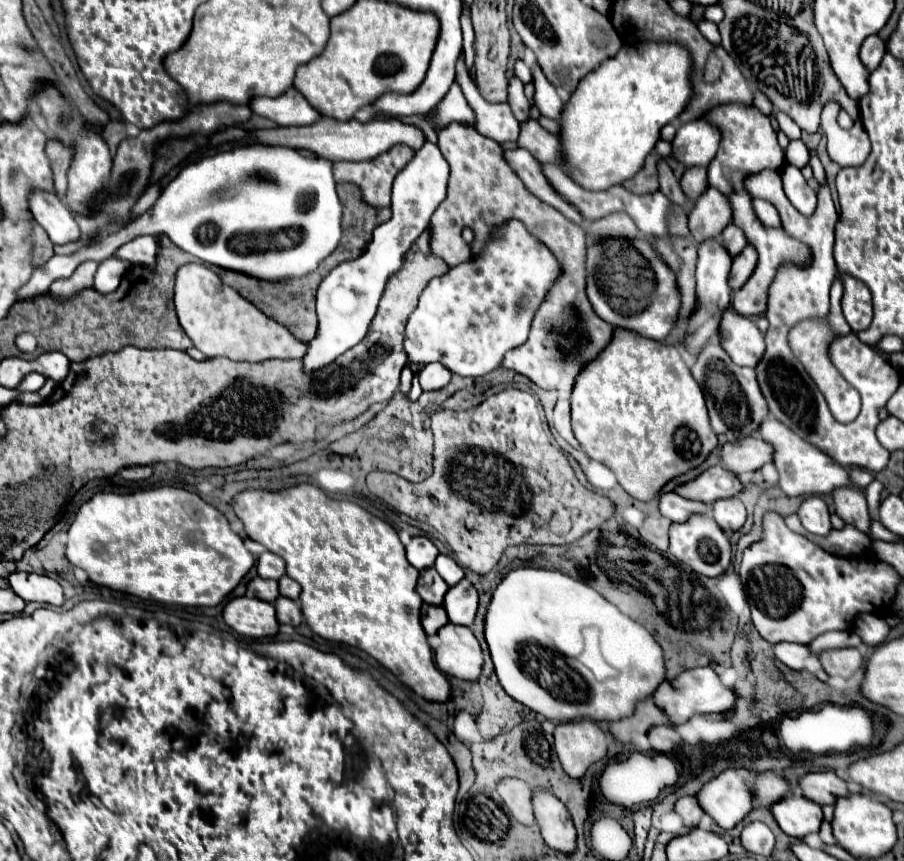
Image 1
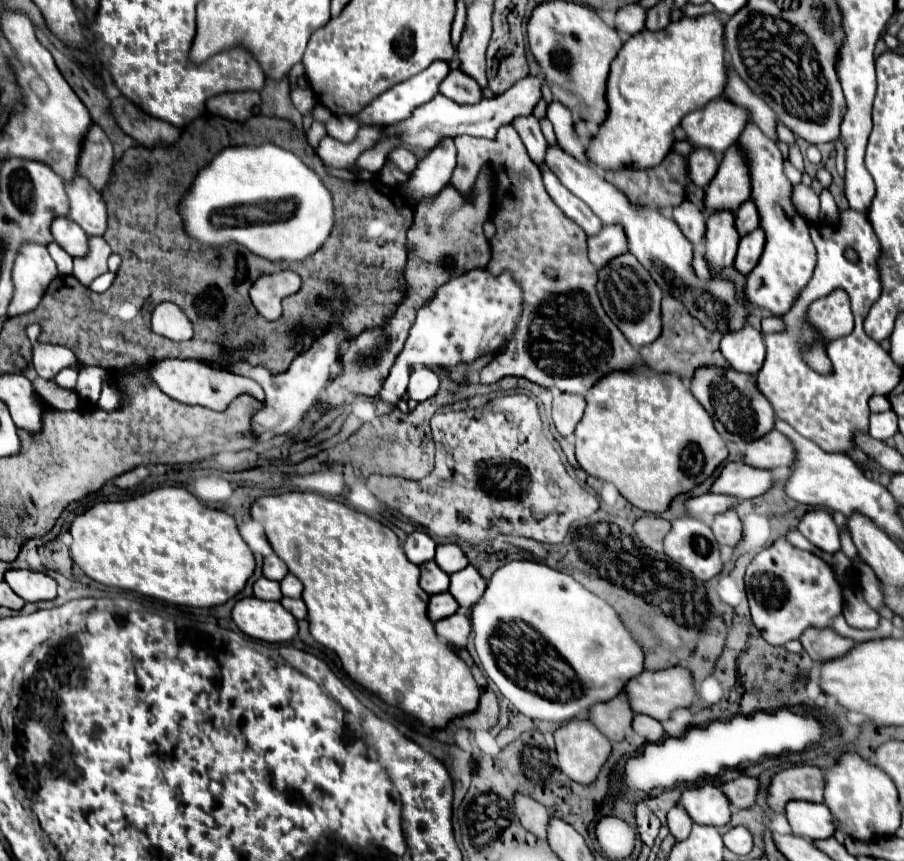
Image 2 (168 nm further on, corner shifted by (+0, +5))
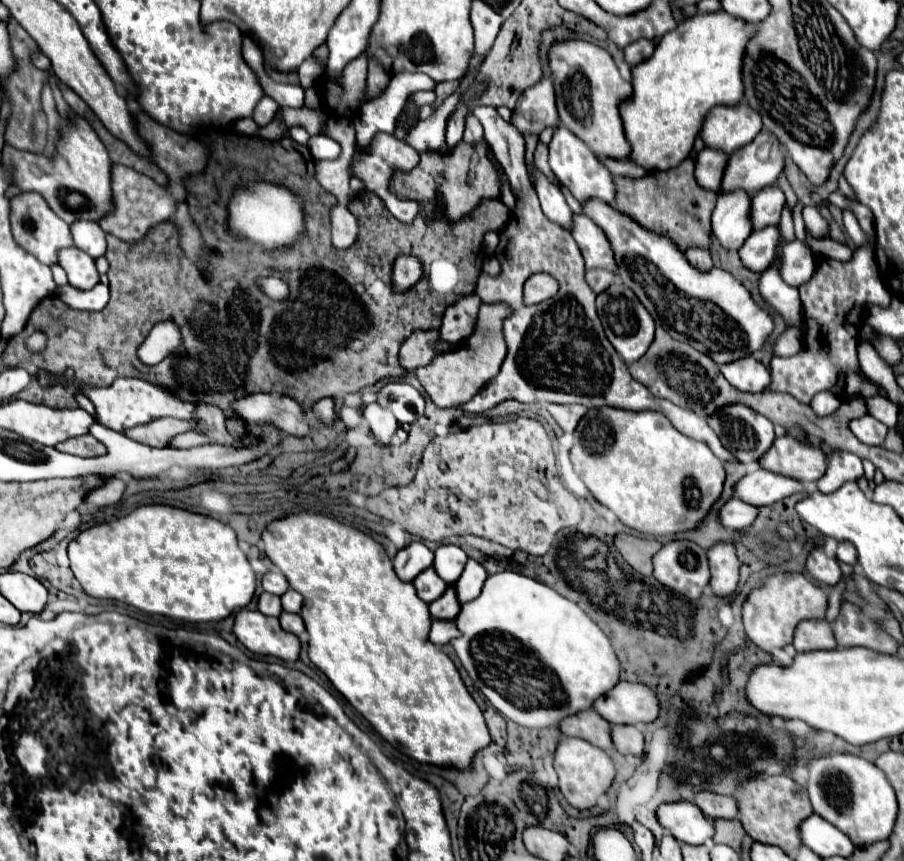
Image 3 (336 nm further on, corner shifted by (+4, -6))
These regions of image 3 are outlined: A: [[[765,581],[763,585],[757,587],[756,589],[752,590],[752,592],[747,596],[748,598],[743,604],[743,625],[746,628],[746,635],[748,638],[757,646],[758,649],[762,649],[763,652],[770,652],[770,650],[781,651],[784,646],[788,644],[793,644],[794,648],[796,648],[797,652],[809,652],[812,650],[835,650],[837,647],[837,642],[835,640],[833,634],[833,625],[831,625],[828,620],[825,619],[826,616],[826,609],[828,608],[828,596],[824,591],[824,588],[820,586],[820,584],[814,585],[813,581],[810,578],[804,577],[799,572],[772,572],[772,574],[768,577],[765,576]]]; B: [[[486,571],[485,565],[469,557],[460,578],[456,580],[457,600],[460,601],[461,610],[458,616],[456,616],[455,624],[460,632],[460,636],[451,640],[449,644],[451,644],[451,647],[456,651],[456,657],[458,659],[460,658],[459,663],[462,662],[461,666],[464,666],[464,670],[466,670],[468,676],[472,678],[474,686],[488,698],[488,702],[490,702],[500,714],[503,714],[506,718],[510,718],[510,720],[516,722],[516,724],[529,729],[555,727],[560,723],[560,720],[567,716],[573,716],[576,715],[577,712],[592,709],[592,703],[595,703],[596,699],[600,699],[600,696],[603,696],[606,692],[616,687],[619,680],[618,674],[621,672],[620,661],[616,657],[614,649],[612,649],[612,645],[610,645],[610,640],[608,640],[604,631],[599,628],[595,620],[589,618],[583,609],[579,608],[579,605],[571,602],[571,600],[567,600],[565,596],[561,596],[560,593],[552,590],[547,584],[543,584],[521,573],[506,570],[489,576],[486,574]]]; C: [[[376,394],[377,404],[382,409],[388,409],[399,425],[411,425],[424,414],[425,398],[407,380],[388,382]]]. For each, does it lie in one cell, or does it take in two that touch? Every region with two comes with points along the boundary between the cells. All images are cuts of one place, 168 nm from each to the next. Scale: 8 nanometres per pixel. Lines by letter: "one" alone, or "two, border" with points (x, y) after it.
A: two, border (824, 619), (807, 618), (801, 620), (794, 628), (793, 643)
B: two, border (488, 575), (475, 598), (461, 605)
C: one

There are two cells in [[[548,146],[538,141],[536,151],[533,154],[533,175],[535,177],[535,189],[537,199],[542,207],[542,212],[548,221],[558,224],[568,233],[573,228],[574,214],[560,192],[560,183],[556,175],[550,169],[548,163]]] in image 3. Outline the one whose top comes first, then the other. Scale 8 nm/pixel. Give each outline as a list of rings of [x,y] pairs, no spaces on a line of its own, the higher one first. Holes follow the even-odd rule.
[[[538,141],[536,151],[533,154],[533,163],[534,167],[537,167],[537,170],[542,172],[544,176],[547,177],[547,180],[550,181],[553,185],[556,185],[558,189],[560,189],[560,183],[558,179],[556,179],[556,175],[550,169],[548,163],[548,146],[542,143],[542,141]]]
[[[537,167],[533,168],[533,175],[535,177],[534,187],[542,212],[544,212],[548,221],[558,224],[568,233],[571,233],[574,214],[566,203],[564,194],[556,185],[550,183],[547,177],[537,170]]]

